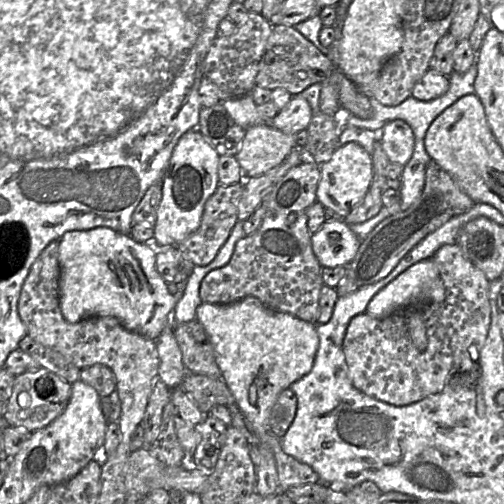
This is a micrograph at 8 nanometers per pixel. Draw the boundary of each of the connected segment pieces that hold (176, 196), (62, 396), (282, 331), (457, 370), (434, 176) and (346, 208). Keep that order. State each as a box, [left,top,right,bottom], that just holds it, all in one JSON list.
[[153,129,220,246],[3,368,71,432],[195,296,319,435],[343,244,491,406],[347,160,474,287],[316,142,373,219]]

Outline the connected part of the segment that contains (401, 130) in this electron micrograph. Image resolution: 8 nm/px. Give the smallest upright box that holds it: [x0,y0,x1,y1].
[379,119,414,166]

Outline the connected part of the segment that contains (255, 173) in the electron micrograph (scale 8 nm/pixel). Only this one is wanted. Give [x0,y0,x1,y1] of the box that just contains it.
[235,124,296,178]

